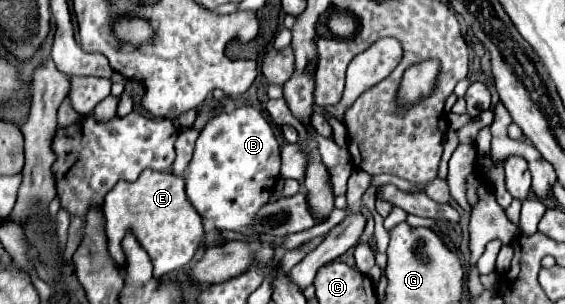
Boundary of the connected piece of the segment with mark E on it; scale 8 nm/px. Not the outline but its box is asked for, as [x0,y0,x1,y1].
[103,169,205,277]

